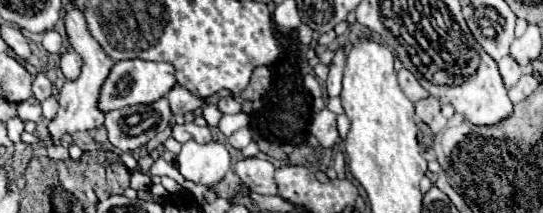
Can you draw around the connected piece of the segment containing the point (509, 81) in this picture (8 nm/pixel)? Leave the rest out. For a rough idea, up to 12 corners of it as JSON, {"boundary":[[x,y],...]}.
{"boundary":[[511,56],[497,62],[507,90],[517,84],[523,74]]}

